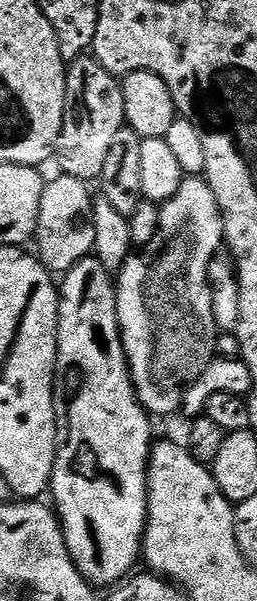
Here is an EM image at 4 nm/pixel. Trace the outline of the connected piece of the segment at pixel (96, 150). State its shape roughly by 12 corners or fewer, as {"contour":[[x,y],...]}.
{"contour":[[68,63],[55,163],[93,184],[127,126],[121,82]]}

